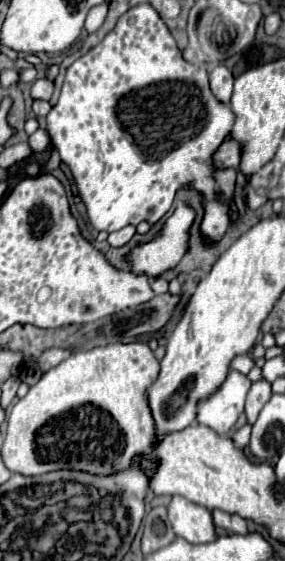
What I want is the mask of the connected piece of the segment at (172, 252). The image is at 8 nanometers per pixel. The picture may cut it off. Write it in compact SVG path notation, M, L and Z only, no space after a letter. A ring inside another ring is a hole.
M176 201L172 215L166 219L162 233L130 253L134 273L146 273L158 277L162 271L178 265L186 251L188 229L194 221L194 211L188 209L182 201Z

